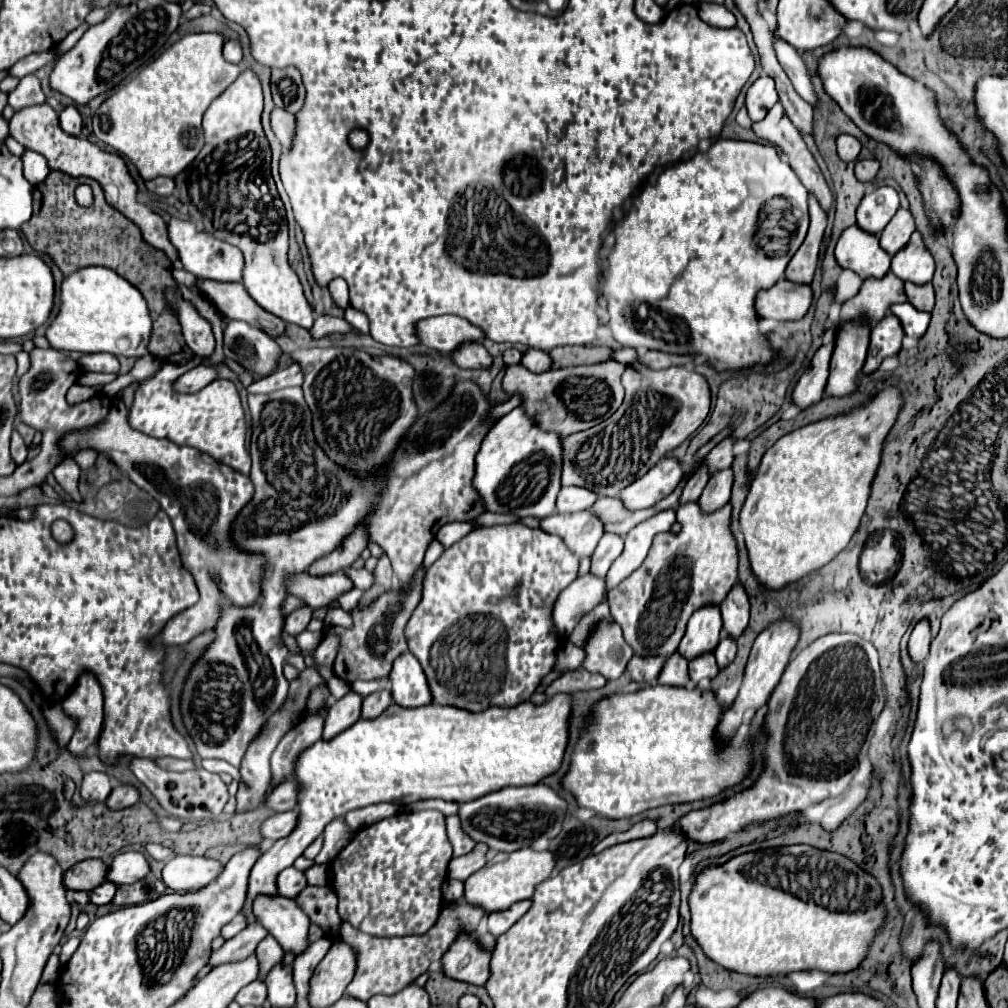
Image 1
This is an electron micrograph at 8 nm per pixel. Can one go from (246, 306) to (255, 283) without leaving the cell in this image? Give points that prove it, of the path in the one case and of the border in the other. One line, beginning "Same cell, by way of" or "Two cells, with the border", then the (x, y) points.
Two cells, with the border (242, 283), (244, 289), (247, 290), (259, 306), (262, 306), (273, 316), (282, 318), (286, 325)

